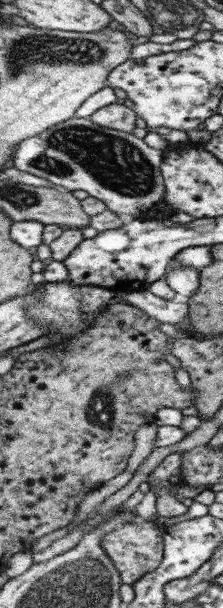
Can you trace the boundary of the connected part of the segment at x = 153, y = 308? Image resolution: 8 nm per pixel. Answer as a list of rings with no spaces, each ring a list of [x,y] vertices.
[[[147,288],[119,293],[116,302],[139,308],[147,316],[161,322],[174,324],[186,317],[186,304],[163,300],[148,291]]]

